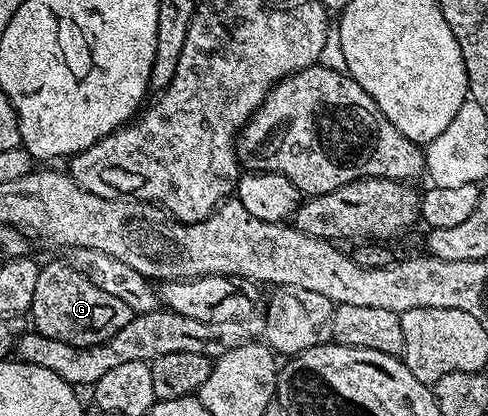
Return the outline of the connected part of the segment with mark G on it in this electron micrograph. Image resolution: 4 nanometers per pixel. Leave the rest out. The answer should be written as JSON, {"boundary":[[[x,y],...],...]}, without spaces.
{"boundary":[[[43,264],[38,270],[36,295],[32,295],[28,310],[29,316],[34,316],[33,328],[48,339],[66,342],[78,349],[102,345],[112,339],[116,331],[120,331],[124,323],[130,321],[131,307],[123,299],[112,295],[109,288],[90,281],[60,265]]]}

